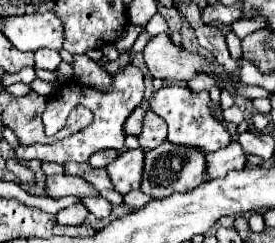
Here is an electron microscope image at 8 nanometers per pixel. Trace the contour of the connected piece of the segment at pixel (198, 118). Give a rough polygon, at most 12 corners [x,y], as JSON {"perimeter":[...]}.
{"perimeter":[[185,86],[153,92],[149,108],[165,118],[167,140],[225,148],[231,132],[211,112],[209,92]]}

